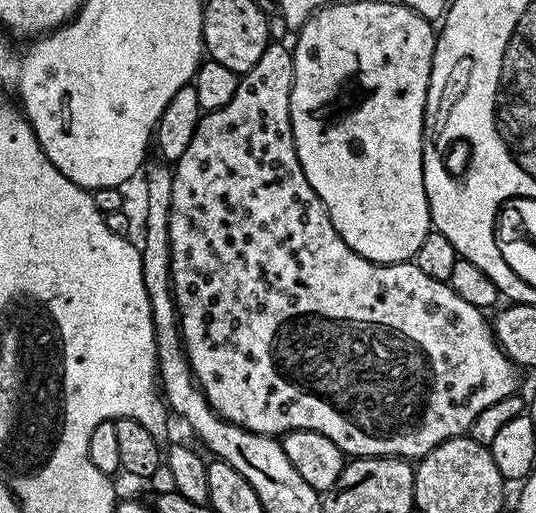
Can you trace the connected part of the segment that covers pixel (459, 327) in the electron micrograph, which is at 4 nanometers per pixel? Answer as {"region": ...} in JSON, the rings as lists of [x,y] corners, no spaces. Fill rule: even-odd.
{"region":[[[277,41],[271,42],[267,46],[266,52],[260,57],[260,61],[256,61],[254,68],[239,78],[236,97],[232,97],[232,101],[228,105],[224,105],[224,109],[207,111],[203,114],[198,121],[198,128],[192,137],[192,142],[188,145],[188,149],[184,149],[184,157],[180,157],[178,162],[173,164],[174,180],[172,181],[172,209],[170,210],[170,276],[174,286],[174,300],[178,302],[178,323],[182,326],[182,343],[186,347],[186,356],[190,362],[190,368],[194,370],[194,377],[197,379],[199,387],[202,388],[202,392],[206,394],[206,400],[212,405],[214,412],[222,419],[227,419],[228,422],[234,423],[238,427],[248,429],[252,433],[275,437],[281,437],[288,431],[319,431],[324,433],[324,437],[328,437],[328,441],[336,441],[338,448],[350,457],[393,457],[417,461],[424,458],[427,453],[436,449],[444,441],[465,436],[469,432],[470,426],[478,420],[480,413],[484,413],[484,409],[488,405],[496,405],[496,401],[515,394],[519,390],[518,374],[520,374],[520,368],[518,364],[511,363],[510,358],[502,352],[502,348],[499,347],[498,341],[494,337],[491,324],[488,319],[482,316],[485,315],[483,308],[468,305],[468,301],[464,301],[464,297],[457,295],[449,283],[429,279],[413,261],[389,265],[373,263],[371,259],[360,257],[360,253],[352,250],[344,241],[344,237],[340,237],[340,233],[336,233],[336,229],[326,212],[326,206],[320,201],[316,189],[312,189],[312,185],[308,185],[308,177],[304,177],[304,169],[300,165],[300,157],[296,153],[294,134],[290,124],[290,94],[292,93],[293,80],[294,56],[291,48],[287,44],[285,47],[284,44],[277,43]]]}

